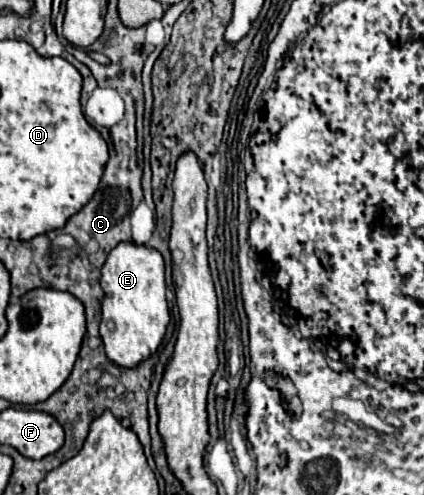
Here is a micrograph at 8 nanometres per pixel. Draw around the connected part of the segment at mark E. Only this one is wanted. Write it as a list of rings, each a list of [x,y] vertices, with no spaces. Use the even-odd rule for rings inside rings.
[[[119,243],[107,257],[101,269],[101,287],[105,299],[101,305],[101,339],[107,357],[125,369],[135,369],[139,363],[157,353],[169,325],[169,307],[165,297],[165,267],[157,251],[135,243]],[[107,321],[115,321],[115,331],[107,331]]]

